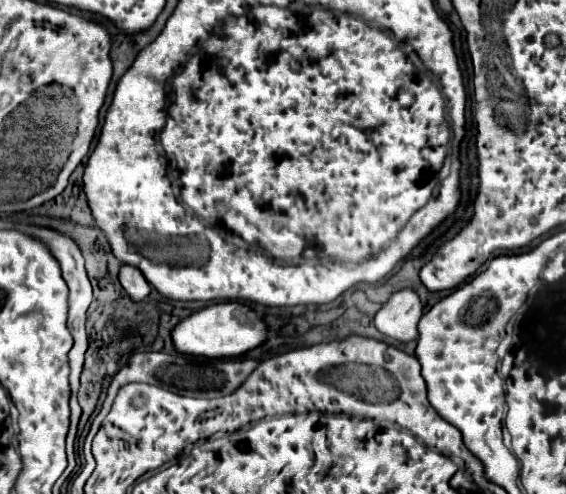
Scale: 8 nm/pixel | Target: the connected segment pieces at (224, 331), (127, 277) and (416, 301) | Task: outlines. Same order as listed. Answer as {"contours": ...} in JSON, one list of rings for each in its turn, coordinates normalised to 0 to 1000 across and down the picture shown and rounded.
{"contours":[[[[396,609],[367,617],[332,642],[325,642],[304,666],[304,694],[314,715],[346,719],[346,723],[420,723],[470,690],[470,658],[459,638],[452,638],[442,621],[420,609]]],[[[216,536],[216,545],[212,545],[212,573],[216,573],[216,581],[223,585],[223,593],[230,597],[233,609],[251,609],[269,589],[265,573],[251,561],[247,545],[240,545],[240,540]]],[[[730,585],[698,591],[686,613],[664,634],[664,662],[696,690],[739,686],[739,650],[746,642],[746,611]]]]}

